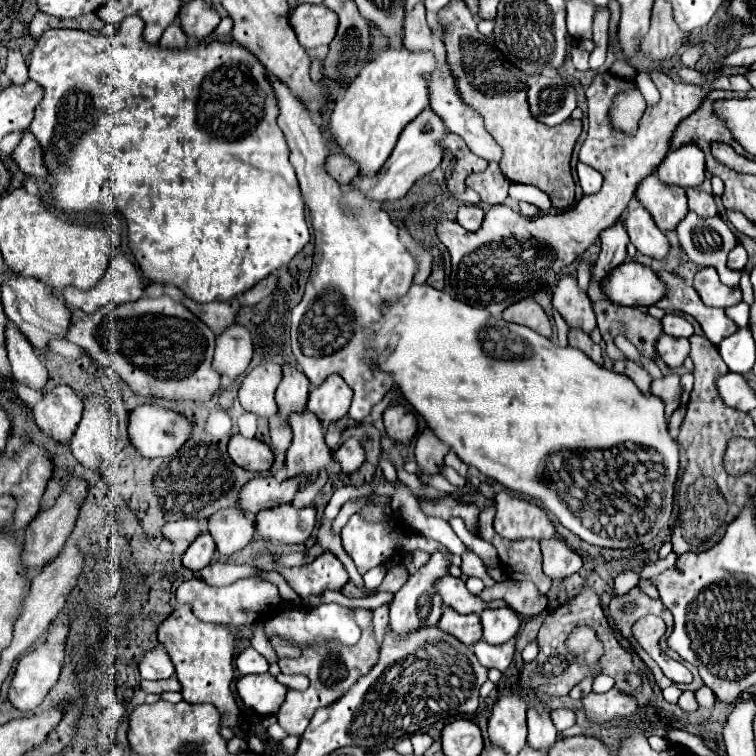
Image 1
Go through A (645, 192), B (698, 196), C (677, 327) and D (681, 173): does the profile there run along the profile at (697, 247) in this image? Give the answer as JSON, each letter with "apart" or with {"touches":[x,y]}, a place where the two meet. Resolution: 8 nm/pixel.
{"A":{"touches":[682,220]},"B":{"touches":[700,216]},"C":"apart","D":"apart"}

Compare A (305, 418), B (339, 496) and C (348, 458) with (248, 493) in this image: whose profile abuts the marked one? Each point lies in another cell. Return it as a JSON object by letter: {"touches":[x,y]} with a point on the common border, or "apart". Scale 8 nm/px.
{"A":{"touches":[295,477]},"B":"apart","C":"apart"}

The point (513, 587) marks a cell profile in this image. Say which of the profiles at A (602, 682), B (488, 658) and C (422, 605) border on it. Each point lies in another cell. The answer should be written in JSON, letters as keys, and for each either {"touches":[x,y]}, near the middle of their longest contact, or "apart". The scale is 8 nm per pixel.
{"A":"apart","B":"apart","C":"apart"}

